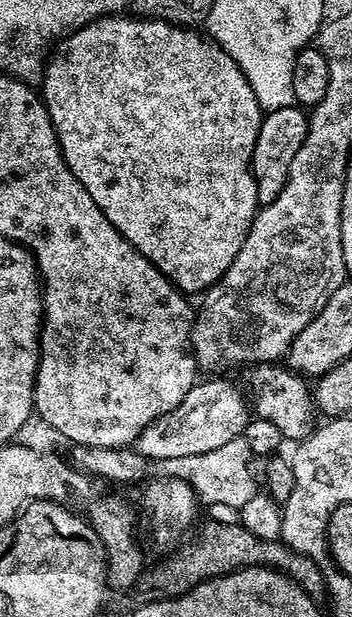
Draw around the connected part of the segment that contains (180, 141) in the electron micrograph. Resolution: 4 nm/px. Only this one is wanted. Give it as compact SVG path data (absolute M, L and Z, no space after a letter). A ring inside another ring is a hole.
M107 16L96 18L86 26L66 35L55 45L52 57L47 61L45 71L40 79L40 97L46 104L54 131L58 133L58 146L62 150L68 168L84 184L88 196L96 200L100 212L106 219L135 246L139 252L157 268L162 275L177 286L183 294L201 295L222 279L224 272L232 264L236 252L244 244L254 222L254 215L260 207L256 196L256 180L250 161L254 155L256 136L260 132L260 124L264 112L256 100L256 92L248 84L244 72L205 33L194 28L173 26L167 22L154 22L150 18L133 16Z

